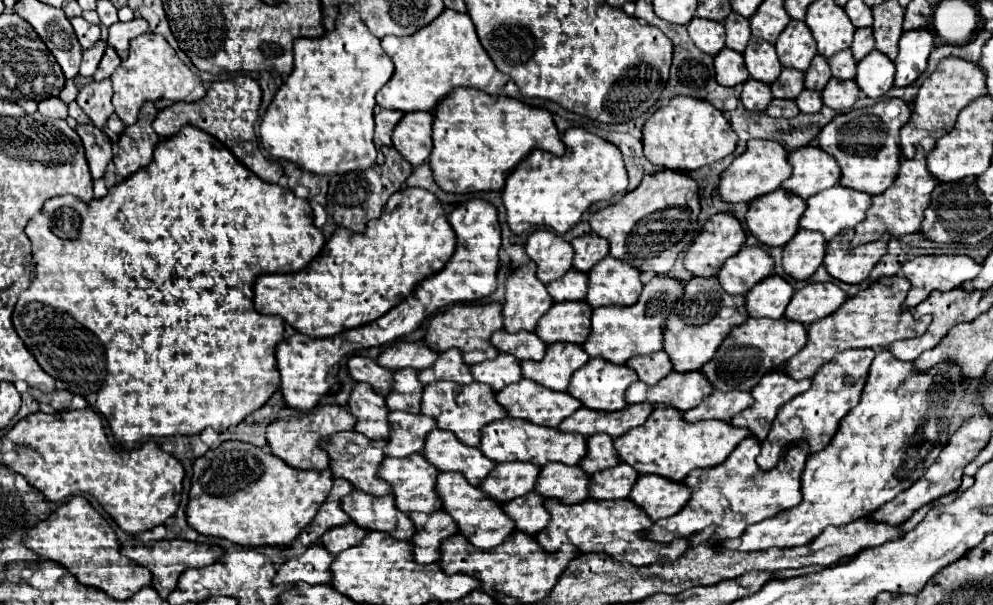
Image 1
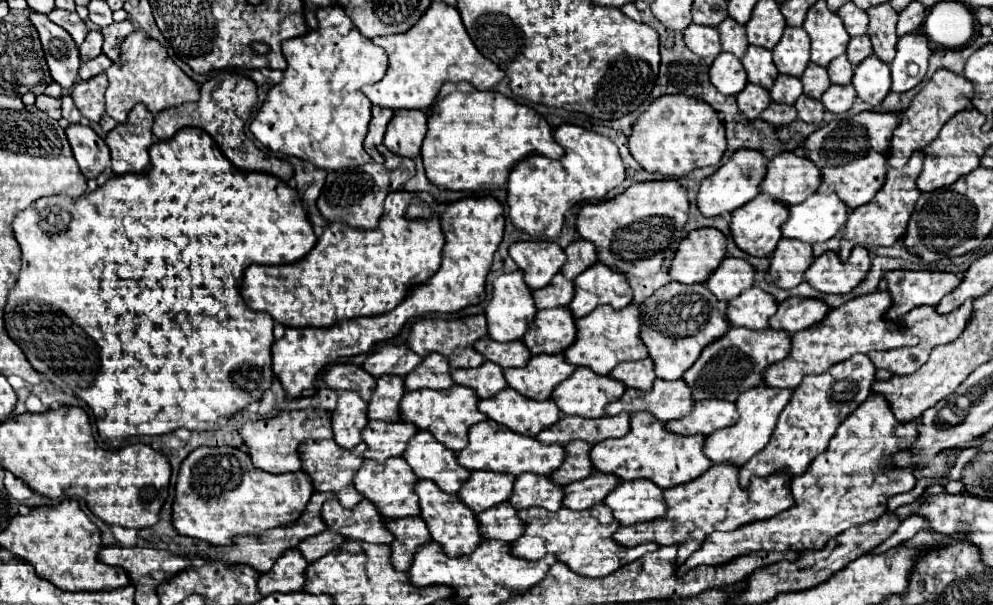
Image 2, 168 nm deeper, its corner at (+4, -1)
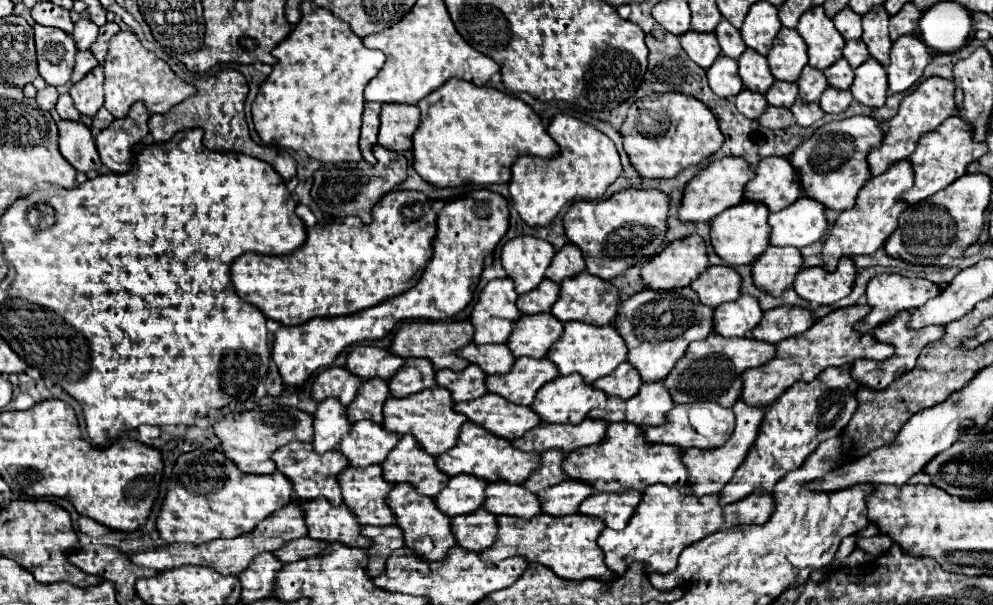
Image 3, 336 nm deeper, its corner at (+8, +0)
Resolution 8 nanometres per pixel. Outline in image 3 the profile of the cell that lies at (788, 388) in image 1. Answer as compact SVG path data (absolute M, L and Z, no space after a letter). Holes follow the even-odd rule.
M736 400L734 404L734 414L736 414L736 428L732 438L716 450L698 450L698 448L690 448L682 454L682 464L686 464L686 468L690 468L690 480L688 486L692 488L694 496L708 496L708 494L718 494L724 484L730 480L730 476L734 476L738 464L742 464L742 460L746 458L746 452L750 450L750 444L756 440L756 432L758 426L762 422L764 416L764 408L756 408L756 406L748 406L742 400Z

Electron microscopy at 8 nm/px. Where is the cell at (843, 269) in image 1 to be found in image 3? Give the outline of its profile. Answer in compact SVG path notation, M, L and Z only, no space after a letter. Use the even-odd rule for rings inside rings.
M842 258L836 272L826 272L824 268L802 268L794 278L792 288L796 294L814 304L834 304L852 292L856 278L854 262Z

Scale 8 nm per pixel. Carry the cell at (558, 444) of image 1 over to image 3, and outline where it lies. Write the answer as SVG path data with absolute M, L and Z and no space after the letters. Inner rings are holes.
M466 422L460 428L458 444L450 452L444 452L442 456L438 456L436 464L446 476L470 474L470 476L478 476L486 482L506 480L508 484L522 484L522 480L526 480L530 476L530 472L540 464L540 456L536 452L516 450L508 440L498 438L494 434L490 436L490 432L484 430L482 426Z

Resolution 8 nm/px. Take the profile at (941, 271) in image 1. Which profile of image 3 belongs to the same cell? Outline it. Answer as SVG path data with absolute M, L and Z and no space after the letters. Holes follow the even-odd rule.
M878 274L868 282L866 296L870 314L858 322L858 332L872 332L878 324L894 318L902 310L914 310L938 296L940 288L924 278L904 278L898 274Z

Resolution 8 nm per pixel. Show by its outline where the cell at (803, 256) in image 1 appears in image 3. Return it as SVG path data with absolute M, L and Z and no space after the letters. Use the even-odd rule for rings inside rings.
M768 246L766 252L752 264L752 278L756 288L780 296L788 290L802 268L802 256L798 248Z

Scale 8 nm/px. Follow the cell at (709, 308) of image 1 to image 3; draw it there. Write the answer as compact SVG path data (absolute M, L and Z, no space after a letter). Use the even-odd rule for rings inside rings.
M644 288L642 292L620 302L614 326L626 342L628 348L626 362L630 362L638 370L640 380L660 382L682 358L690 342L704 340L712 332L712 314L714 310L704 306L692 288L674 288L674 290Z

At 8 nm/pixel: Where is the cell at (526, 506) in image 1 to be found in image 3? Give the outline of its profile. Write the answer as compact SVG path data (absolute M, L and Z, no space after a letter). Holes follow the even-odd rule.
M478 508L478 512L454 516L450 520L450 526L454 528L454 538L458 540L458 546L470 552L482 552L490 548L496 540L496 516L486 512L484 508Z

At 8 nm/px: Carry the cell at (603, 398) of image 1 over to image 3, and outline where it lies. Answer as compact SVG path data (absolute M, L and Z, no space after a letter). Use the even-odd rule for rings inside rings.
M568 374L544 384L530 408L542 422L578 424L592 408L606 408L606 394L584 384L578 374Z

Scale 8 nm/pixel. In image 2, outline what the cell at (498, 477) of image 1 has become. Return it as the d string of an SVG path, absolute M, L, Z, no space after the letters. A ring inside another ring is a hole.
M478 471L470 475L466 485L458 491L458 497L466 501L470 509L480 513L482 509L490 509L510 499L512 491L514 491L514 477L510 477L510 473Z

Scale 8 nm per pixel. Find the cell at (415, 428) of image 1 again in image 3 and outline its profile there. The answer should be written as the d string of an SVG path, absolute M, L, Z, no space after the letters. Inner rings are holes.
M360 420L352 424L349 433L342 438L342 444L338 444L338 450L348 458L350 466L360 468L368 464L382 464L398 442L398 434L390 434L370 420Z

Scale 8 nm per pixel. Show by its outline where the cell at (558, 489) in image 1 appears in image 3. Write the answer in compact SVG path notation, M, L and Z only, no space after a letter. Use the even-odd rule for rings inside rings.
M494 482L486 486L486 504L482 504L482 508L494 512L494 516L506 514L526 520L540 514L540 502L532 492L520 484L506 482Z

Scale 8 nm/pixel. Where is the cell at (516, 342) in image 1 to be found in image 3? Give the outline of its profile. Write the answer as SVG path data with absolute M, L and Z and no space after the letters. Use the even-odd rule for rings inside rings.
M468 344L458 350L458 356L468 360L470 364L480 366L482 372L488 376L506 374L514 364L514 356L510 354L506 344L486 344L486 346Z

